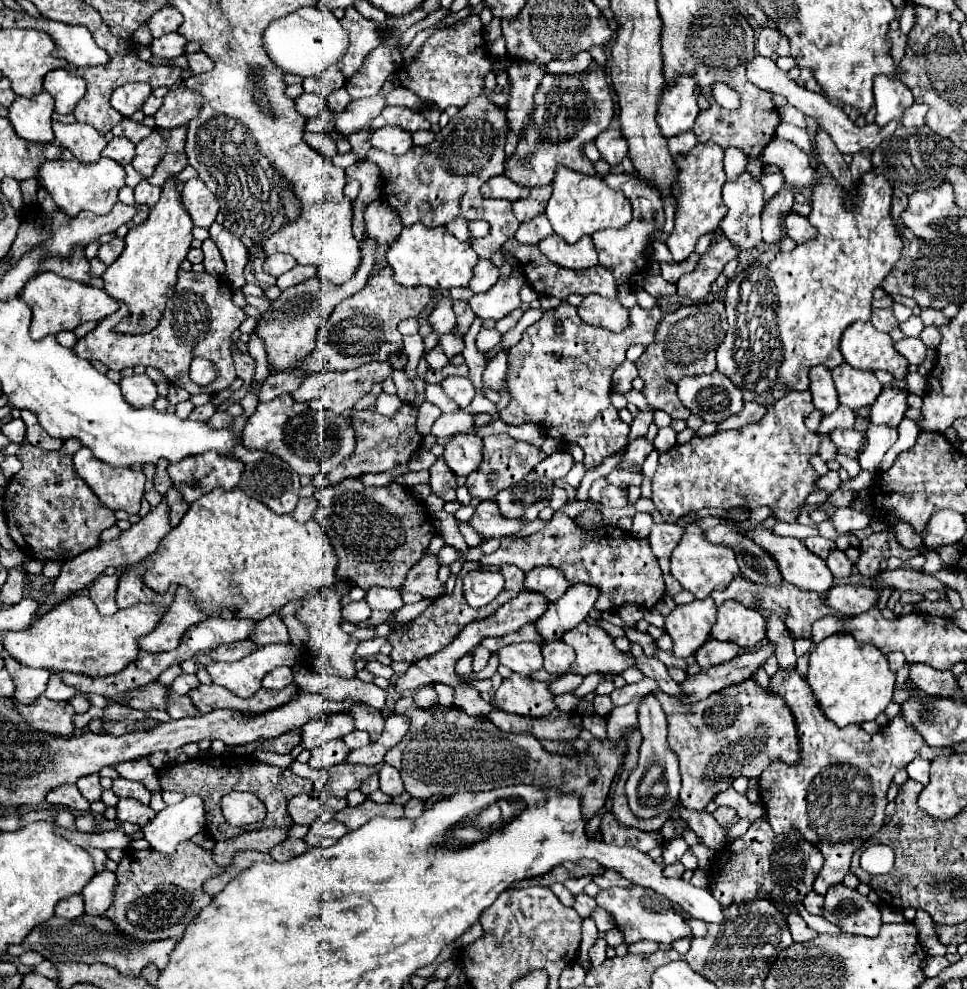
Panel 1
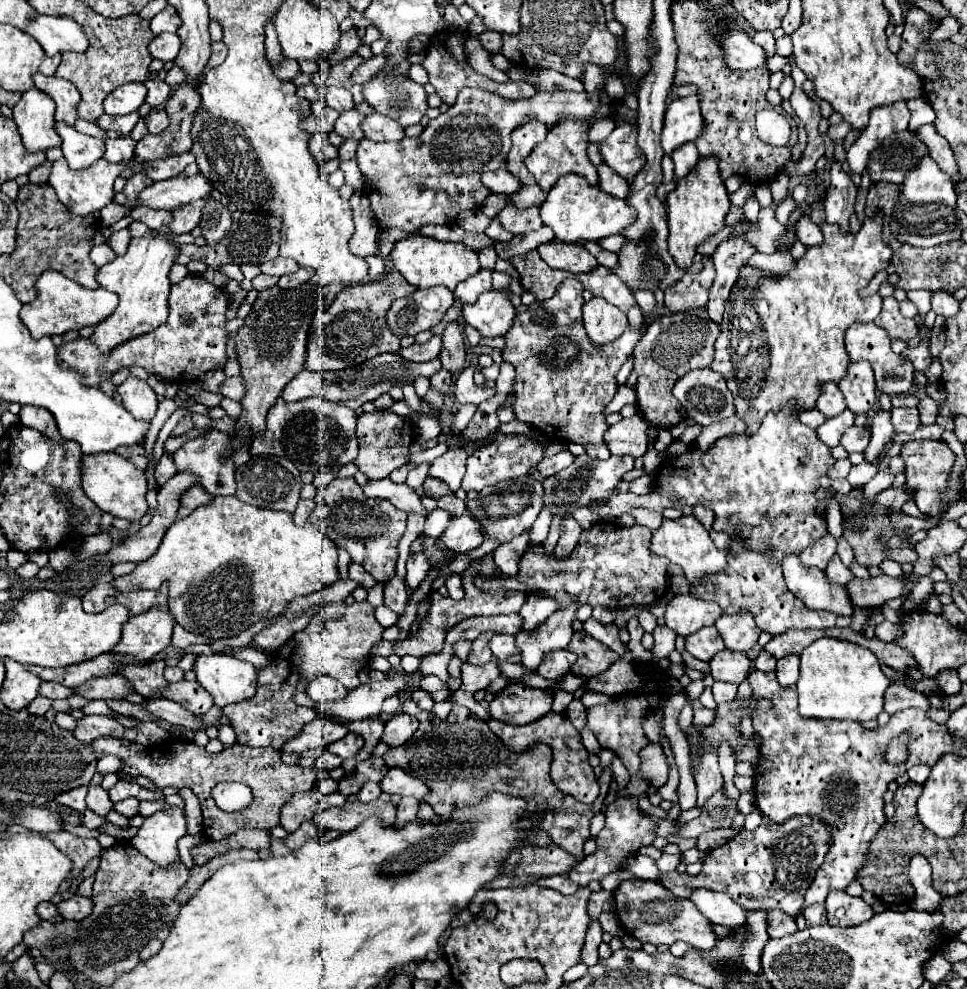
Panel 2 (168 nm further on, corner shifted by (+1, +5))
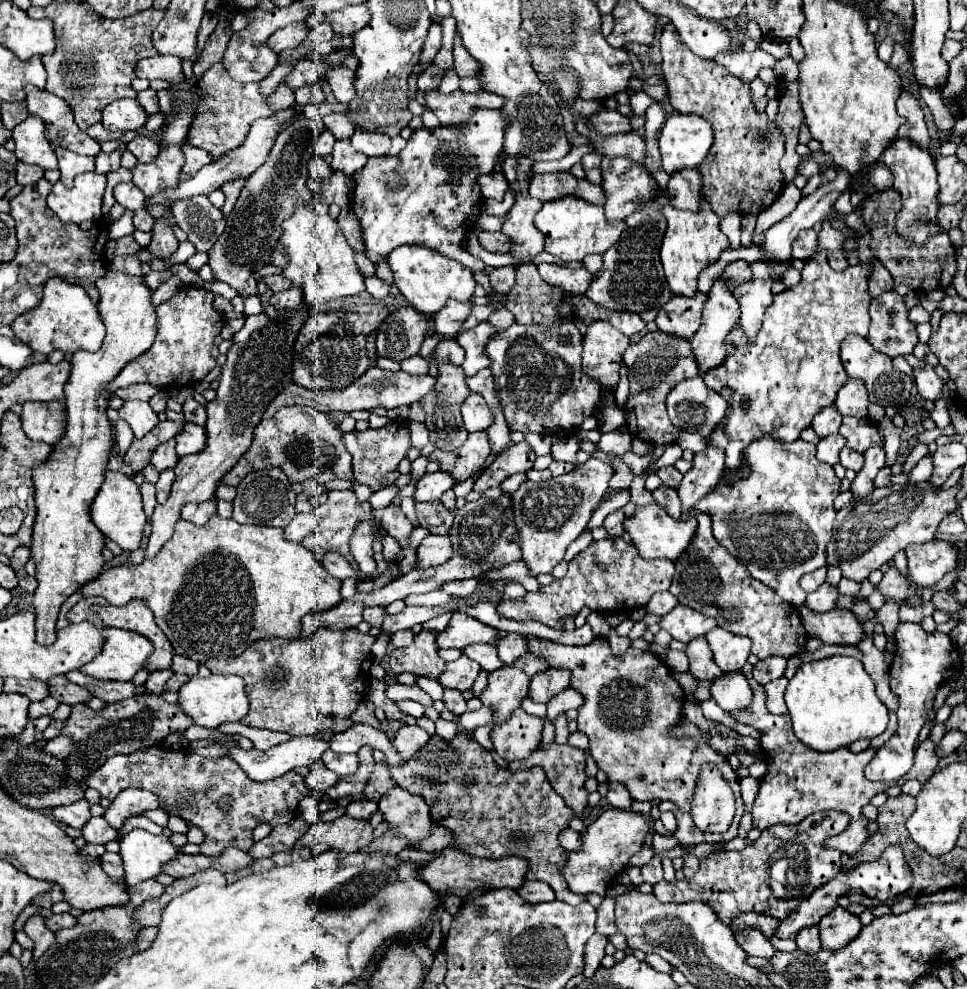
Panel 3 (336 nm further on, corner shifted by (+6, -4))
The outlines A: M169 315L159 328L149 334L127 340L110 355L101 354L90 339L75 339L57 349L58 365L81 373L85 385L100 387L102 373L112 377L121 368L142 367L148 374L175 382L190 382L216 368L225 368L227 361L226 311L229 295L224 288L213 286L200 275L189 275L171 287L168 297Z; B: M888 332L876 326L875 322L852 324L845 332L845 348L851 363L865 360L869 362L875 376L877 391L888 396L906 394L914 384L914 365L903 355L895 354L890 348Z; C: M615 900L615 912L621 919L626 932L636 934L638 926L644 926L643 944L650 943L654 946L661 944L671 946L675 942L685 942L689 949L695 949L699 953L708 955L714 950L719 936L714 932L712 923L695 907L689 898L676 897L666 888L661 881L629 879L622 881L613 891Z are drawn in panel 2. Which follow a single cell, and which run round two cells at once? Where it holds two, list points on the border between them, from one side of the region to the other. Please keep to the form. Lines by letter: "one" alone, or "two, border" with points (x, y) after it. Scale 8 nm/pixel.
A: one
B: one
C: one

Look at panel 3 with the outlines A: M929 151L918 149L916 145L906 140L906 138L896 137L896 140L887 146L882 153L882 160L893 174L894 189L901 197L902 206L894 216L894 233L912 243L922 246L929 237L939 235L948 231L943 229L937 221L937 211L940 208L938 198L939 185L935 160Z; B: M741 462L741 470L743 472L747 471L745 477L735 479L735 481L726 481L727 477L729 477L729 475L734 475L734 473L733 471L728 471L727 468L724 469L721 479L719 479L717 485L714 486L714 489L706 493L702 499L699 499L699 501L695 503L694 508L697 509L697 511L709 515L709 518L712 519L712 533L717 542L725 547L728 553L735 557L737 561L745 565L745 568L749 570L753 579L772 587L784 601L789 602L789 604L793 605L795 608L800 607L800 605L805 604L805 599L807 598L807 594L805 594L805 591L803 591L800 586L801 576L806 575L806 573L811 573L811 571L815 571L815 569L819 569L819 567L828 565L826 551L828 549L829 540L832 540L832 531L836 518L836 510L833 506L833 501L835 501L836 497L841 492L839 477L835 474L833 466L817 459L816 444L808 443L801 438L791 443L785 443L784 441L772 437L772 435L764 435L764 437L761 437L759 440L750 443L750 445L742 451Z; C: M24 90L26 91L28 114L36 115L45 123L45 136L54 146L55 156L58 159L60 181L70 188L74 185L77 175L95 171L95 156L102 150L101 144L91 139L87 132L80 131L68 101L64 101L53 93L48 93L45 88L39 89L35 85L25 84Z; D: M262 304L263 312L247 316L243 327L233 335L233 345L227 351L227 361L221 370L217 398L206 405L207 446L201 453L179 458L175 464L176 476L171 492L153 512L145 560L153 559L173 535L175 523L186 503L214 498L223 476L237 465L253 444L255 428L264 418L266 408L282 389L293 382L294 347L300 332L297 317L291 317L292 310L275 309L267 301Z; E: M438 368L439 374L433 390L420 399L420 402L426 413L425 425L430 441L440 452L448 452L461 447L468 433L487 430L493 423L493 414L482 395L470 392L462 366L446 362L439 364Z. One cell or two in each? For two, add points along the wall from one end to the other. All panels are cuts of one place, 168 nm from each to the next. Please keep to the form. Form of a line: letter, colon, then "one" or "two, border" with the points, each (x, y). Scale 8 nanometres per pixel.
A: one
B: one
C: two, border (53, 145), (57, 143), (74, 152), (94, 156)
D: one
E: two, border (469, 391), (459, 409), (462, 423), (468, 432)

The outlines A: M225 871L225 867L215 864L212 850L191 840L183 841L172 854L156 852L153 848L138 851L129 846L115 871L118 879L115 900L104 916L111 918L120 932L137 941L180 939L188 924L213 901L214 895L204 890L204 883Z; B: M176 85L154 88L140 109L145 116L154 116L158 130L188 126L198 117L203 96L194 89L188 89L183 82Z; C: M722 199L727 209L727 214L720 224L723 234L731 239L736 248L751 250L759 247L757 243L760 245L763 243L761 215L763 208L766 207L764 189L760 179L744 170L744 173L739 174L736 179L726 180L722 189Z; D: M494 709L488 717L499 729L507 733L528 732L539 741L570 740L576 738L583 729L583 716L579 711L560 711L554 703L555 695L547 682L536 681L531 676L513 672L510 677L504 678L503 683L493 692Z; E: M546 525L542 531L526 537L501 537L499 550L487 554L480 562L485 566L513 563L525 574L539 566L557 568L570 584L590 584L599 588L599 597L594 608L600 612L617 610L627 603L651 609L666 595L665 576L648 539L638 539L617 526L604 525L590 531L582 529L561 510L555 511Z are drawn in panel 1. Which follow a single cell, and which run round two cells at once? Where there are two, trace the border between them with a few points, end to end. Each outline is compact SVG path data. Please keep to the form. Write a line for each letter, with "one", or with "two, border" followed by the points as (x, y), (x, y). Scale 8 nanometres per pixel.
A: one
B: two, border (170, 88), (162, 98), (160, 107), (154, 115)
C: one
D: two, border (555, 707), (551, 712), (542, 716), (517, 715), (513, 712), (494, 708)
E: one

